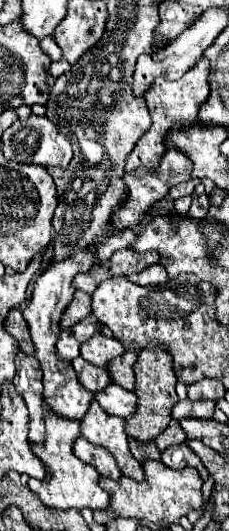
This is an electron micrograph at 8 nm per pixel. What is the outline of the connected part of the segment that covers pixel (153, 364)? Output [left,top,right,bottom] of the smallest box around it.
[126,349,178,443]

